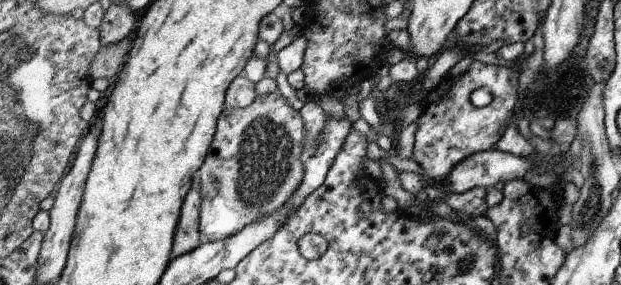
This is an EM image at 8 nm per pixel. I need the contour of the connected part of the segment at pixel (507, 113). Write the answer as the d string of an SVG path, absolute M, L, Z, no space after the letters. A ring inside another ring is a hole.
M472 61L467 72L453 83L449 92L435 104L425 104L425 109L417 121L417 130L414 136L414 147L412 159L425 170L425 175L433 180L433 186L442 191L449 191L444 188L444 178L451 172L451 169L456 164L459 164L463 159L466 159L472 154L483 152L491 149L491 146L496 146L496 142L508 127L509 122L515 119L517 115L517 104L519 92L517 86L517 72L512 70L501 69L495 65L488 65L482 61ZM477 88L487 88L492 94L492 100L484 107L476 107L471 103L471 93Z

